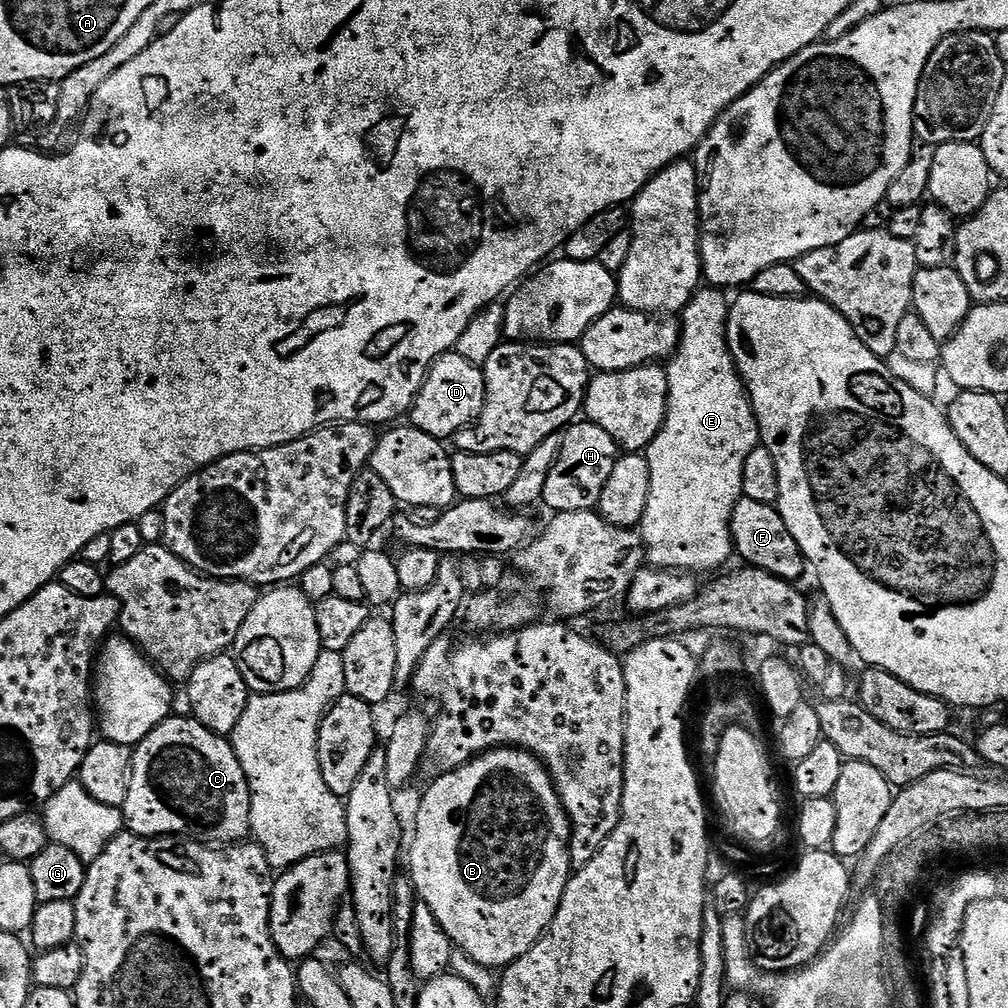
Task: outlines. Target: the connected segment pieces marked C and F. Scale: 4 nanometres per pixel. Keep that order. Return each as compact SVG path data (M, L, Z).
M169 715L157 728L150 730L150 734L146 734L143 742L135 745L130 790L122 809L124 822L133 836L174 836L198 840L209 846L227 846L243 841L249 835L251 793L229 737L206 730L206 726L192 716Z
M741 498L732 515L732 547L745 565L761 568L780 580L800 582L806 572L806 561L794 534L786 530L786 522L780 516L779 507Z

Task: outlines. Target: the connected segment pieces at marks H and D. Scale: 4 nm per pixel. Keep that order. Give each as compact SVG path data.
M576 422L563 433L560 453L546 478L543 507L557 512L587 512L595 509L602 498L602 490L614 471L618 449L614 438L591 422Z
M453 350L437 358L428 369L424 384L412 404L410 424L438 441L448 442L457 432L472 427L480 419L485 406L486 378L483 367L474 362L466 362L462 354Z

